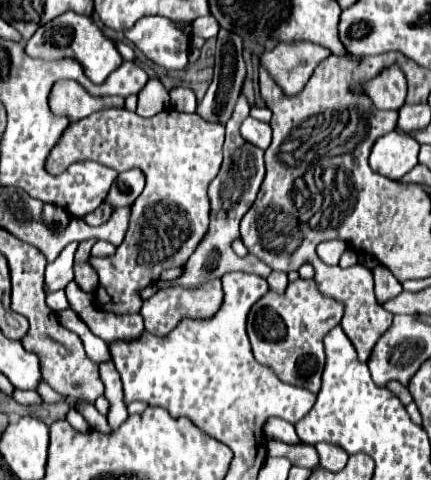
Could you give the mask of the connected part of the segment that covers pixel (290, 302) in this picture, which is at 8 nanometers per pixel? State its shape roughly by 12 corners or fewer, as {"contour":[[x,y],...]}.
{"contour":[[298,278],[248,314],[254,358],[316,394],[344,308]]}

